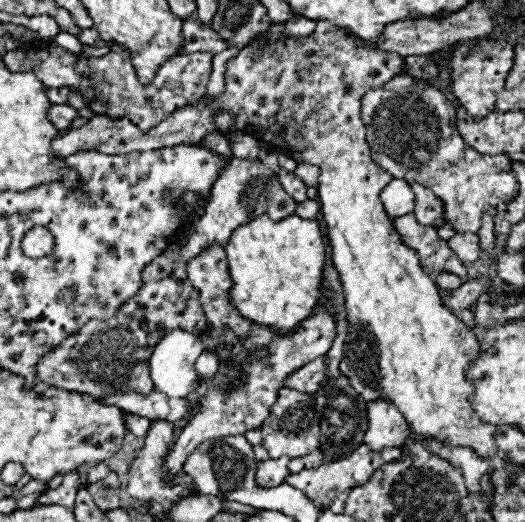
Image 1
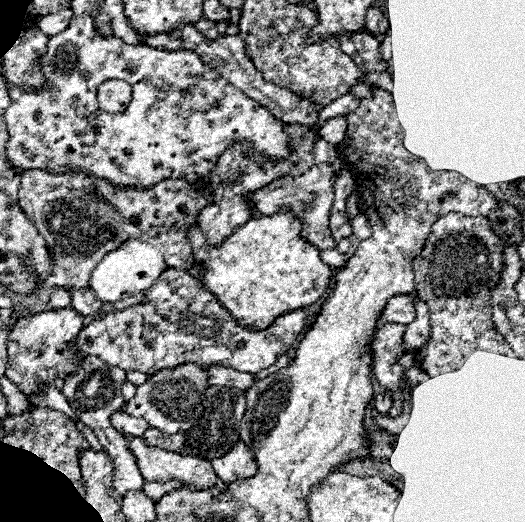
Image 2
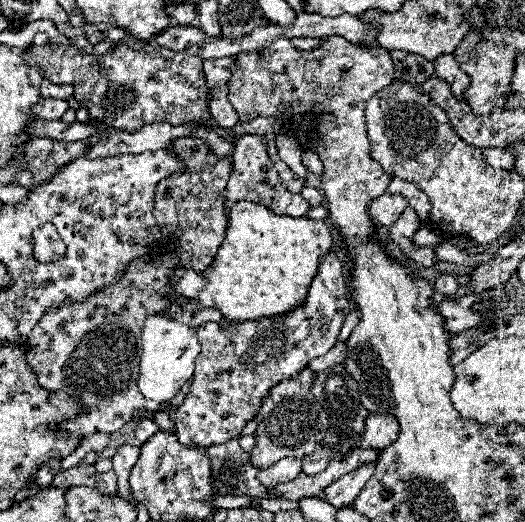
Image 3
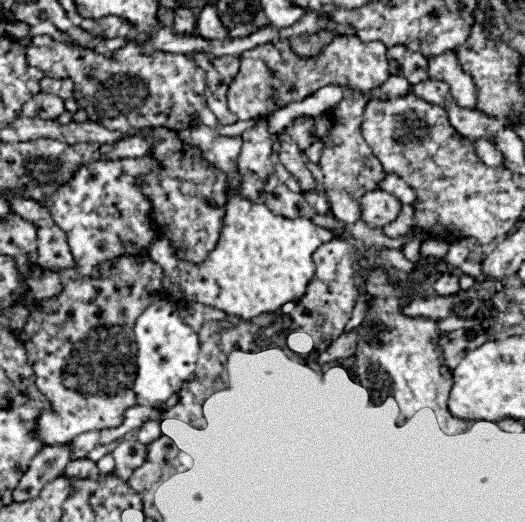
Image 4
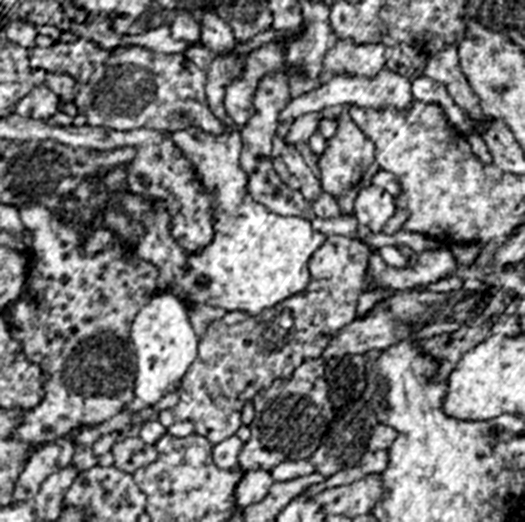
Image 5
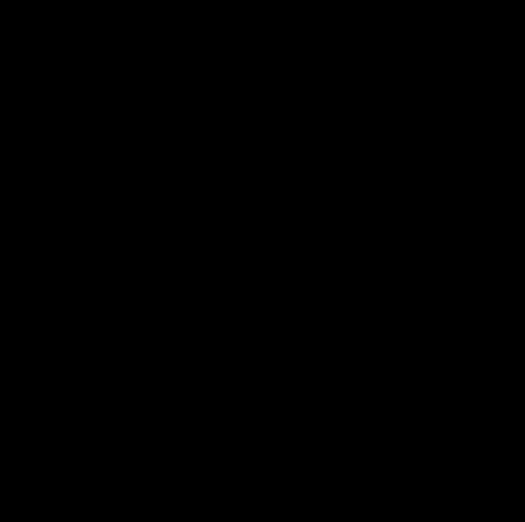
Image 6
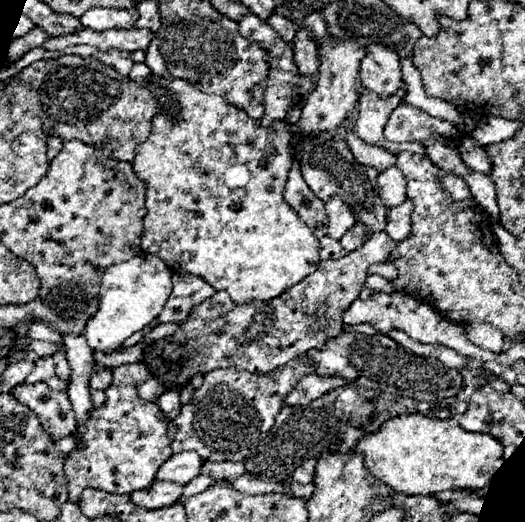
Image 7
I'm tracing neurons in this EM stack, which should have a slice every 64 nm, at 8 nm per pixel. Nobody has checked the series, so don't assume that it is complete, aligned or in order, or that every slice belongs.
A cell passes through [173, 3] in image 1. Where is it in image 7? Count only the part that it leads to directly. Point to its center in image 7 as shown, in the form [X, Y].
[287, 31]

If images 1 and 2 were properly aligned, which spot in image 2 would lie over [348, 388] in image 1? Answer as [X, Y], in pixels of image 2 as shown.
[238, 412]

